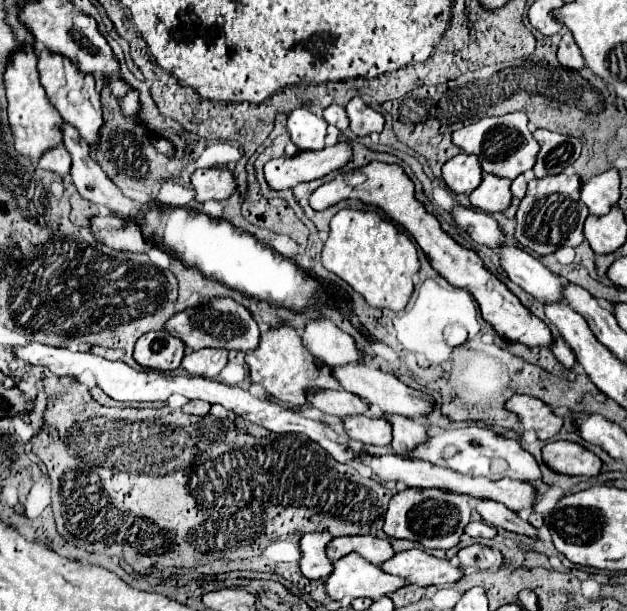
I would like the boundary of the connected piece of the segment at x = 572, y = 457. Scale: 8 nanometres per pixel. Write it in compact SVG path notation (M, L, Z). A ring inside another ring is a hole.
M547 442L543 446L543 462L567 476L595 476L601 472L601 460L575 442Z

